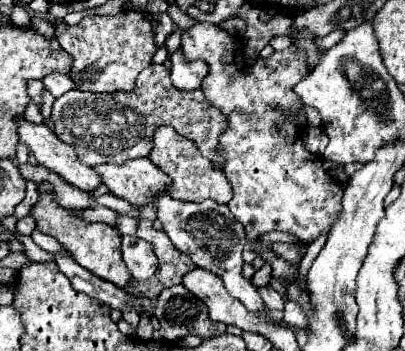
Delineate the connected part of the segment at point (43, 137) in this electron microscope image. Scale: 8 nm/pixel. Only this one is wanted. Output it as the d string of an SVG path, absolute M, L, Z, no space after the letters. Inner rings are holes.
M25 119L19 121L19 139L31 147L41 167L57 173L69 185L93 193L101 185L97 171L77 159L73 147L67 147L47 125L31 125Z

